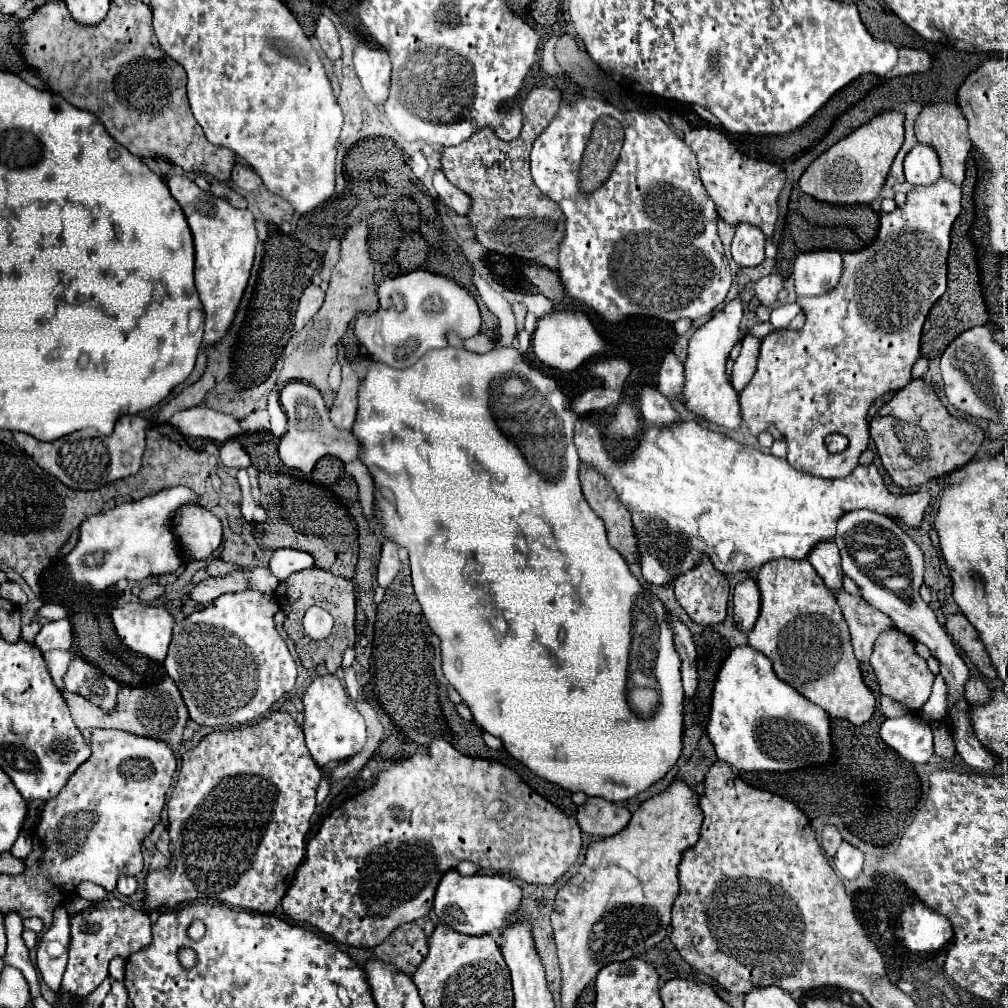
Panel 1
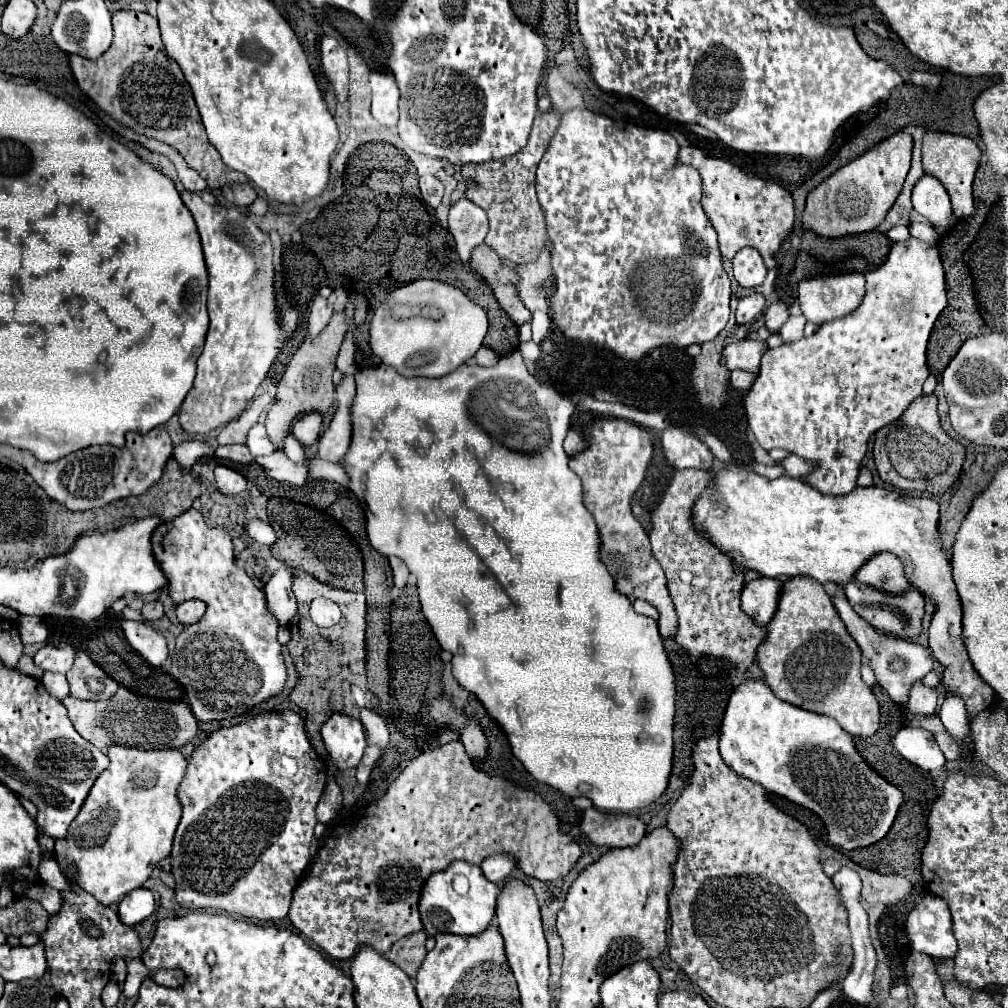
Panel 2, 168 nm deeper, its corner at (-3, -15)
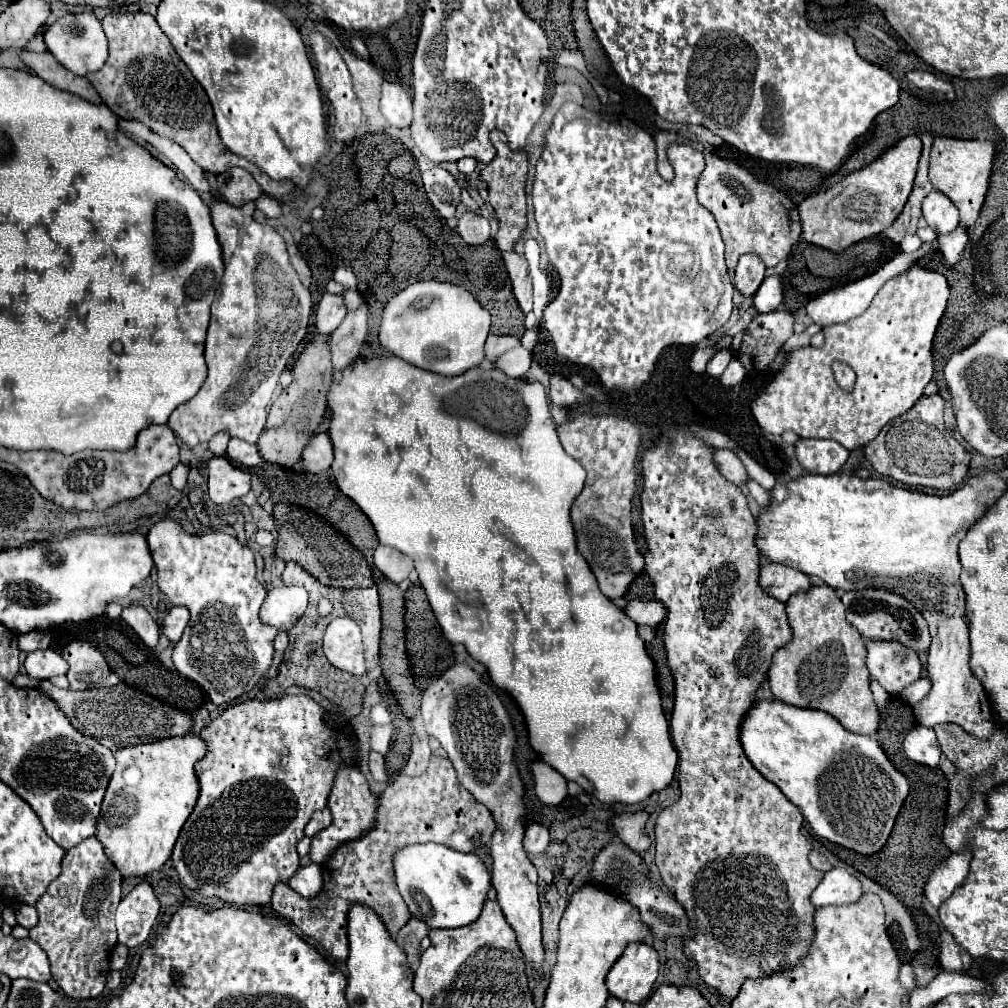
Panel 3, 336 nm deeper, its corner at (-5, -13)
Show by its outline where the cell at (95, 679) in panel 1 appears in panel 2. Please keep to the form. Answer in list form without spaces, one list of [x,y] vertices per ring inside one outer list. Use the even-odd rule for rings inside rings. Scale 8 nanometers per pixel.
[[[77,651],[75,663],[67,673],[67,681],[71,687],[71,697],[75,699],[107,701],[119,689],[119,683],[107,677],[107,673],[93,663],[85,651]]]

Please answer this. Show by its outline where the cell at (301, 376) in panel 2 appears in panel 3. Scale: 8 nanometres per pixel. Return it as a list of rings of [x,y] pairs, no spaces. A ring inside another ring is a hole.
[[[315,335],[313,341],[305,347],[305,351],[297,357],[293,367],[293,383],[275,399],[267,417],[267,425],[257,441],[257,449],[261,457],[265,457],[265,461],[281,467],[293,467],[299,461],[301,449],[309,443],[309,439],[315,435],[317,427],[323,421],[325,393],[329,389],[331,373],[333,365],[327,337]]]

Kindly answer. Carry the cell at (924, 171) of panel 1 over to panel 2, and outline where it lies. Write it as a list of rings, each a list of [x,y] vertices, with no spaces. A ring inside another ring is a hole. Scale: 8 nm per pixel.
[[[923,175],[915,187],[913,187],[913,209],[917,213],[921,213],[923,217],[927,217],[933,225],[947,225],[951,219],[951,203],[949,203],[949,195],[943,187],[943,183],[939,183],[939,179],[935,179],[933,175]]]

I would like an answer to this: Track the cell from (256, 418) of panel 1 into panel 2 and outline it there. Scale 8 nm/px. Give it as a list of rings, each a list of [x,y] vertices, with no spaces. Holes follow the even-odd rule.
[[[261,394],[253,401],[252,405],[242,413],[239,419],[231,421],[221,429],[217,435],[219,445],[239,445],[247,443],[247,433],[249,429],[258,422],[259,416],[263,412],[268,402],[267,394]]]

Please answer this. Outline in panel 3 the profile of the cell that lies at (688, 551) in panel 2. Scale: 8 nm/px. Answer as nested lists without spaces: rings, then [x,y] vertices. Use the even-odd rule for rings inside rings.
[[[663,429],[659,435],[659,441],[643,453],[641,459],[641,471],[643,471],[643,493],[641,493],[641,517],[643,517],[643,533],[647,541],[647,553],[645,553],[645,571],[649,575],[649,581],[653,583],[653,595],[657,601],[661,601],[667,609],[665,623],[663,623],[663,647],[667,653],[667,665],[671,669],[673,681],[675,681],[675,705],[671,713],[671,739],[679,753],[679,789],[681,797],[677,805],[671,805],[663,809],[657,817],[655,825],[655,837],[657,837],[657,855],[655,865],[661,871],[661,879],[665,881],[667,889],[673,891],[677,901],[685,905],[685,911],[689,913],[689,921],[697,925],[697,937],[693,941],[683,941],[685,955],[691,957],[699,965],[701,979],[715,987],[725,997],[735,997],[747,977],[763,977],[765,973],[775,973],[779,969],[787,969],[791,965],[797,965],[801,957],[807,953],[811,939],[813,939],[813,905],[809,905],[809,897],[813,889],[819,885],[823,873],[819,869],[813,869],[807,855],[813,849],[813,845],[801,835],[803,827],[803,815],[801,811],[771,783],[767,781],[747,759],[739,733],[741,723],[749,709],[755,703],[755,693],[759,685],[767,679],[767,669],[771,665],[771,657],[777,649],[785,647],[791,641],[791,627],[785,613],[785,603],[777,601],[769,593],[765,593],[759,585],[759,569],[761,569],[761,555],[755,545],[757,539],[757,521],[747,505],[747,497],[743,491],[727,481],[713,461],[713,447],[705,441],[697,439],[691,431],[683,429]]]

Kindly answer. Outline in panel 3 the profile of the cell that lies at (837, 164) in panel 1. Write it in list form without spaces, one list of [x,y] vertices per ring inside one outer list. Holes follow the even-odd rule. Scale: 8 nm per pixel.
[[[917,135],[905,137],[865,169],[843,177],[841,183],[827,191],[819,191],[803,199],[797,207],[803,227],[801,237],[807,243],[827,247],[829,251],[843,251],[853,243],[885,231],[889,225],[893,225],[909,199],[921,157],[921,147],[923,145]]]

